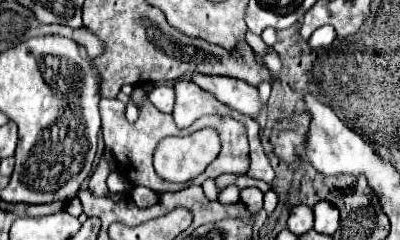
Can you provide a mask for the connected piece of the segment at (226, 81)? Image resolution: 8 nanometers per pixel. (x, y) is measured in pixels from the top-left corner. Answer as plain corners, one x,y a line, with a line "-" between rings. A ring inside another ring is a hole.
192,73
190,79
210,91
218,101
230,105
232,109
238,109
244,115
256,117
260,107
264,105
258,97
258,89
246,85
244,81
230,79
230,77
218,77
218,75
202,75
202,73

